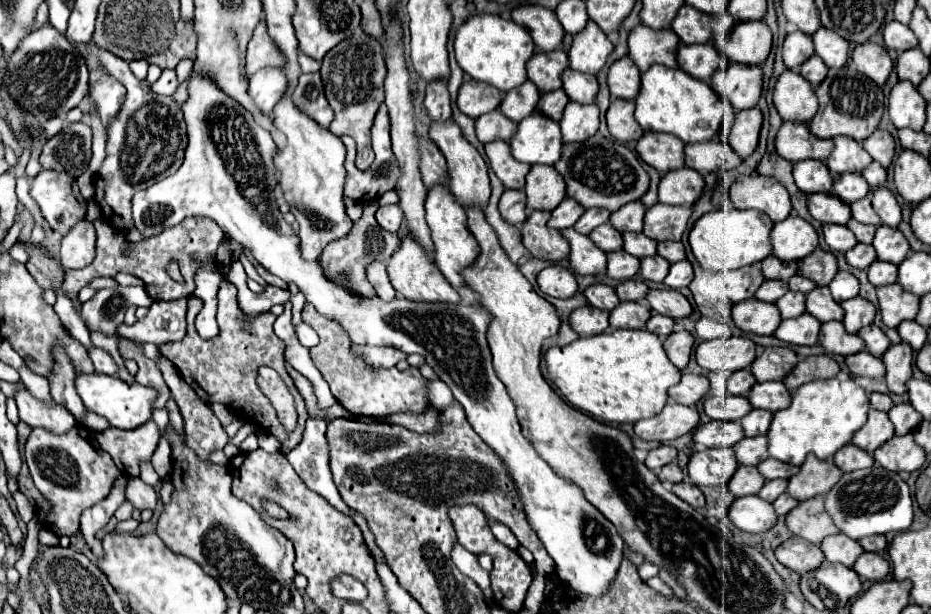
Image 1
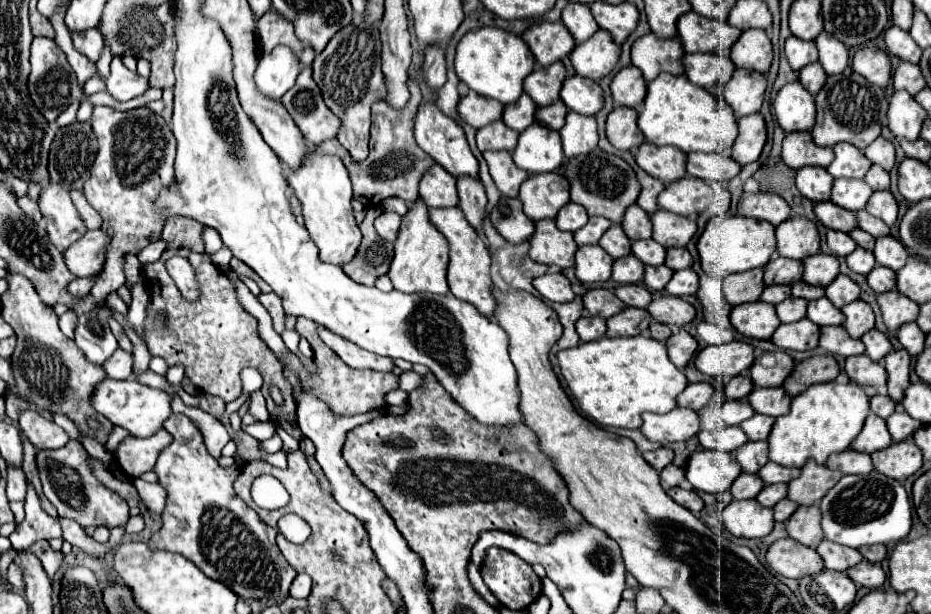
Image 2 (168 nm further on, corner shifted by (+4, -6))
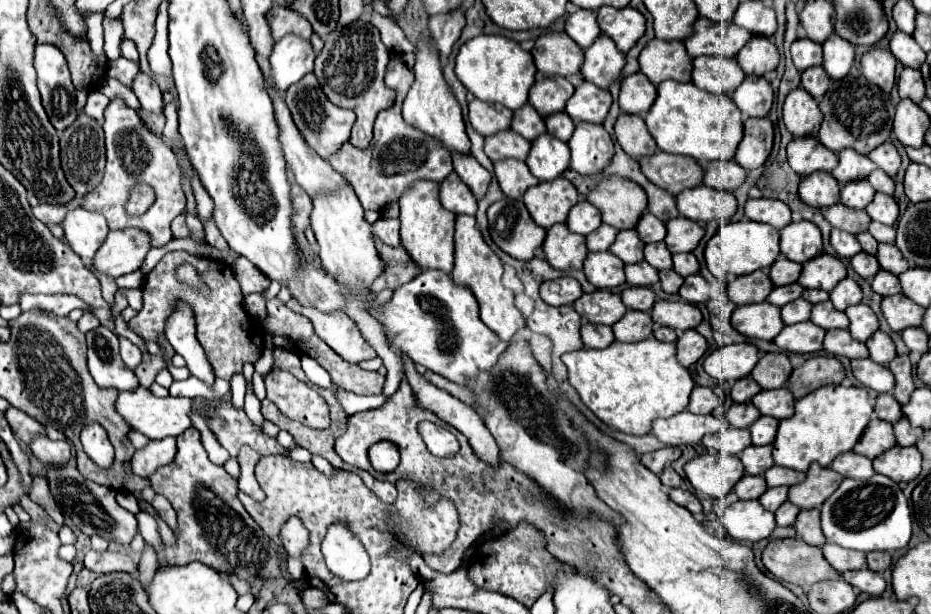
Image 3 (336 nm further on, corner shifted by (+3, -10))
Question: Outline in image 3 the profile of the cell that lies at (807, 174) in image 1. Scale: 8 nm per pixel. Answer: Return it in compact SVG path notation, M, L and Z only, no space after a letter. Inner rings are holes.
M812 172L802 178L798 194L804 204L824 208L824 206L832 206L838 202L840 188L838 188L838 182L832 178L832 174Z

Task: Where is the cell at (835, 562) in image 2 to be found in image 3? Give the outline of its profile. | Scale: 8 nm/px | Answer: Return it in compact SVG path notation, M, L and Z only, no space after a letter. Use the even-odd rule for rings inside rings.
M824 544L822 546L824 558L830 562L834 570L848 572L848 570L860 570L866 568L866 554L864 552L848 552L846 548L840 548L836 544Z

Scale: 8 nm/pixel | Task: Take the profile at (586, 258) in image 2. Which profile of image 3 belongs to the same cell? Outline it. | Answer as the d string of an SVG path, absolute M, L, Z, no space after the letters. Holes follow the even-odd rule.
M588 252L584 274L596 288L616 288L624 284L624 262L612 252Z

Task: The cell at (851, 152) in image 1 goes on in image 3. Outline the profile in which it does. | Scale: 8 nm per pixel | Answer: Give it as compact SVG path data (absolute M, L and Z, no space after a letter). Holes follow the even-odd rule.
M842 150L838 154L840 162L838 166L832 170L832 176L840 182L840 184L846 184L846 182L854 182L854 180L864 180L868 178L868 174L876 168L876 164L864 156L864 154L858 154L854 150Z

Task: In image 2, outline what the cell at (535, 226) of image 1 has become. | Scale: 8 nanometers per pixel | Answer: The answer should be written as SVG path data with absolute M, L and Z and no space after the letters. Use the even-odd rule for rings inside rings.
M539 220L535 224L535 234L531 236L529 256L541 264L555 264L559 268L569 268L575 264L577 244L573 232L561 232L555 220Z

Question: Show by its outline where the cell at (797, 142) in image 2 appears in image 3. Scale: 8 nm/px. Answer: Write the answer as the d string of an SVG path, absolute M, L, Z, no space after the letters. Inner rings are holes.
M806 136L794 138L788 144L788 164L796 174L808 176L816 170L832 172L838 164L838 156L836 152L824 148L816 138Z

